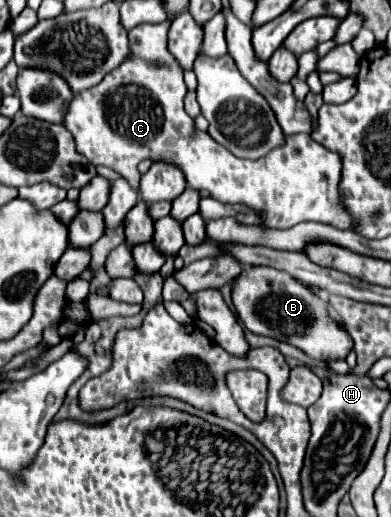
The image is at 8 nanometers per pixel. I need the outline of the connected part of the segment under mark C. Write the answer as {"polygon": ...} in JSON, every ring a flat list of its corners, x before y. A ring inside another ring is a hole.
{"polygon":[[165,20,161,24,139,24,129,30,129,42,133,48,133,60,121,64,109,72,101,84,75,94,71,106,65,114,63,126,73,134,77,142,77,152,83,154,91,164,101,164,113,168,121,178,125,178,135,192,139,192,139,170,137,164,145,158,153,162,165,160,169,164,177,164,187,178,187,184,197,190,207,190,211,198,223,204,243,202,249,208,257,208,265,212,267,228,291,228,299,222,323,222,337,230,353,230,355,222,351,214,345,210,341,194,337,190,341,180,341,156,325,150,311,136,289,136,289,144,285,148,275,148,269,156,261,160,245,160,233,156,227,148,217,144,207,132,195,128,193,118,183,108,183,98,187,94,187,86,183,82,183,68,167,50,167,32,171,22]]}

